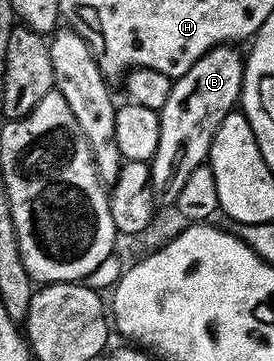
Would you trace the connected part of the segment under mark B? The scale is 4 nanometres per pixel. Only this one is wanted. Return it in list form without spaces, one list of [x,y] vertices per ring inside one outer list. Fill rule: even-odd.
[[[232,44],[217,45],[199,59],[181,77],[173,81],[171,95],[167,95],[167,103],[159,111],[159,147],[151,162],[151,179],[153,180],[153,200],[158,206],[176,206],[179,191],[183,191],[183,183],[191,176],[195,167],[206,164],[209,148],[215,139],[215,131],[219,131],[219,123],[234,112],[241,100],[241,84],[245,78],[245,57],[242,50]]]

